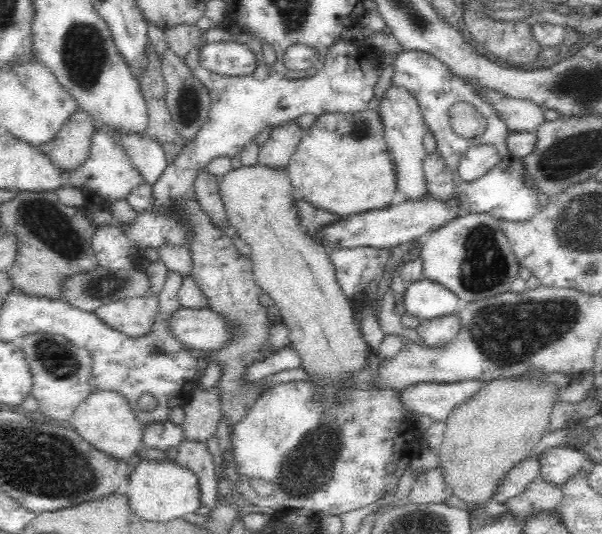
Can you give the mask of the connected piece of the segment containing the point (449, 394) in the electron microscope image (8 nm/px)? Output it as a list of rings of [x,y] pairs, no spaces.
[[[470,379],[450,384],[421,384],[400,391],[399,397],[407,411],[429,416],[432,421],[445,419],[470,398],[474,398],[489,385],[486,381]]]

